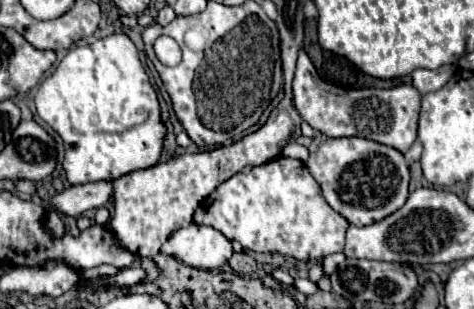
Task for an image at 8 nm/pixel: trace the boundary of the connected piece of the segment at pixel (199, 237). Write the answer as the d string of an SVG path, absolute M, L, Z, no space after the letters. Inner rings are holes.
M195 225L175 231L161 247L163 255L171 255L195 269L219 269L233 255L231 241L217 229Z

